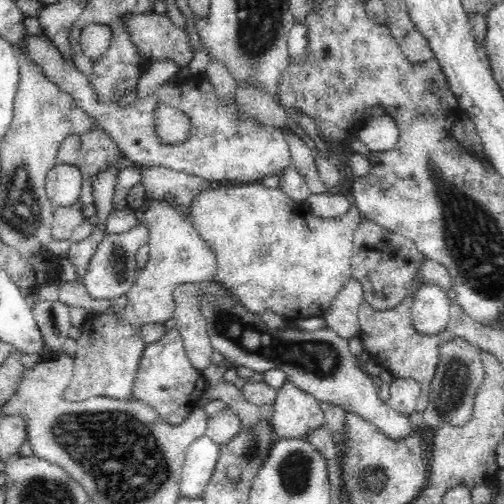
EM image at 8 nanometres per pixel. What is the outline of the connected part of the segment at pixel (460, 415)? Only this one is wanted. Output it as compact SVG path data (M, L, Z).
M454 338L448 342L442 342L438 346L438 368L432 380L430 390L430 404L424 412L424 426L440 428L446 424L462 426L470 420L474 398L484 382L484 362L480 358L480 348L472 346L464 338Z

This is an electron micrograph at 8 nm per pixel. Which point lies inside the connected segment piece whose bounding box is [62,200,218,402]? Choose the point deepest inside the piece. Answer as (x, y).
(109, 352)

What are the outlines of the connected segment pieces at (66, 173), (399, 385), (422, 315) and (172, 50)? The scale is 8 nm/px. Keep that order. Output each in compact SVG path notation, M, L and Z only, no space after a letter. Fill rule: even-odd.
M54 166L46 178L46 190L54 208L78 204L84 188L84 174L76 166Z
M394 378L394 382L390 384L392 386L388 396L388 406L404 416L418 412L418 404L422 398L422 388L418 386L418 382L410 378Z
M418 282L412 292L412 324L418 334L436 336L440 334L450 320L450 300L448 290L440 288L434 282Z
M122 14L120 22L130 42L150 62L172 60L180 68L190 64L192 52L188 40L166 14Z

